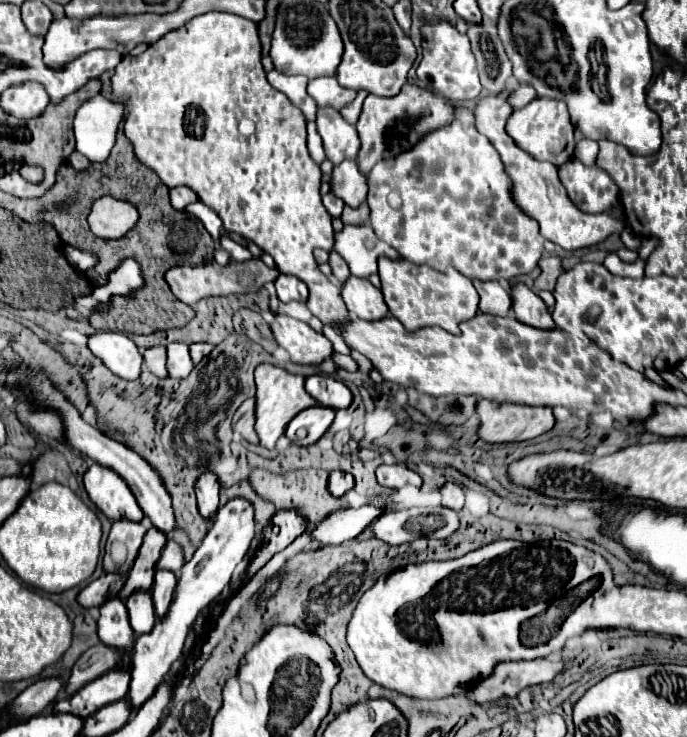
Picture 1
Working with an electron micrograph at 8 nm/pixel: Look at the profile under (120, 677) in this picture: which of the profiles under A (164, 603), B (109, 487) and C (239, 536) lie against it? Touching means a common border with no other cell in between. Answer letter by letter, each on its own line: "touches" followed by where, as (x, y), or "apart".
A: apart
B: apart
C: touches (129, 682)

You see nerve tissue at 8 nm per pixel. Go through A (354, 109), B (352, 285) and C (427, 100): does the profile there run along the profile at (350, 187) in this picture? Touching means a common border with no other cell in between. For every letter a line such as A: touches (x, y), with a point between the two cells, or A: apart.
A: apart
B: apart
C: touches (359, 168)

